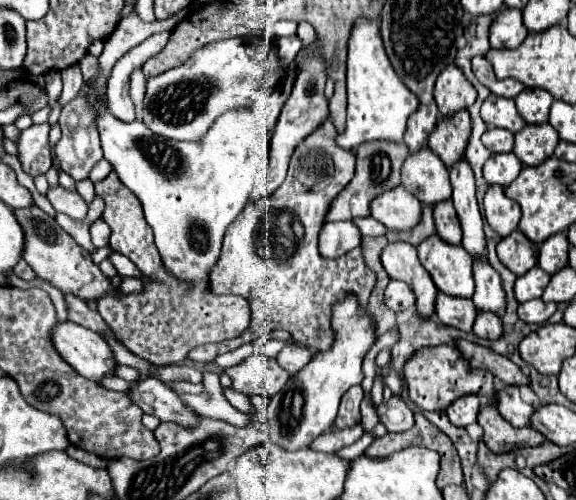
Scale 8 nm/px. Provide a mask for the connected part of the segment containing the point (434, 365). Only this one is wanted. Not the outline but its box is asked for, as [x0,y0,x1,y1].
[404,344,494,410]

